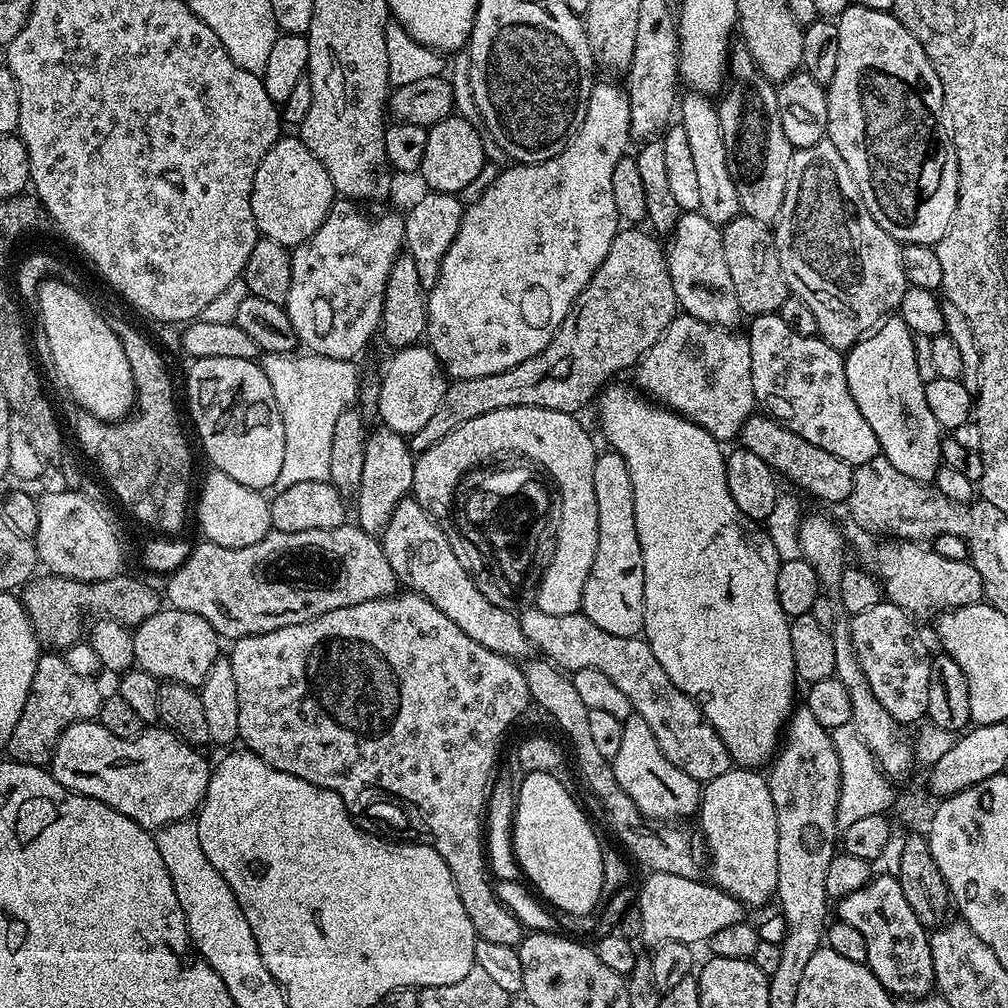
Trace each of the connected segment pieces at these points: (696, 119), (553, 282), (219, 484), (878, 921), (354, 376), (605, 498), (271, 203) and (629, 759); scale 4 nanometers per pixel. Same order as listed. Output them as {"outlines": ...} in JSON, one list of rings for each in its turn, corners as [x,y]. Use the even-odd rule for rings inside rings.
{"outlines":[[[[685,91],[678,100],[678,122],[690,138],[690,151],[698,177],[699,212],[717,226],[729,224],[735,216],[741,215],[738,202],[738,188],[734,178],[730,178],[726,142],[722,138],[720,114],[715,103],[712,104],[703,92]]],[[[593,83],[586,106],[586,118],[569,139],[566,150],[562,150],[546,162],[538,162],[537,164],[513,163],[508,166],[512,168],[506,169],[505,172],[504,170],[497,171],[496,180],[476,201],[465,207],[458,234],[454,238],[454,242],[450,242],[450,250],[446,250],[446,258],[442,258],[438,282],[427,293],[428,331],[426,344],[440,360],[440,367],[452,380],[482,378],[486,374],[502,374],[506,370],[518,366],[518,362],[526,362],[526,358],[534,358],[534,354],[546,350],[550,338],[554,338],[558,326],[562,326],[566,314],[575,305],[578,294],[582,294],[582,290],[590,282],[590,278],[594,278],[598,266],[602,266],[606,254],[610,254],[610,242],[614,242],[617,231],[621,227],[622,221],[618,210],[614,210],[614,166],[618,166],[618,158],[622,158],[629,151],[628,140],[630,141],[630,102],[627,92],[619,83]]],[[[215,470],[209,473],[200,492],[200,505],[194,508],[194,516],[200,519],[200,528],[204,531],[203,539],[227,548],[254,546],[254,542],[261,540],[272,528],[269,497],[263,491],[234,482],[234,478],[226,474]]],[[[873,875],[862,890],[856,890],[854,894],[843,896],[835,905],[834,912],[838,920],[854,926],[854,930],[862,933],[866,938],[868,947],[867,965],[873,974],[882,982],[885,990],[892,993],[896,998],[923,998],[935,989],[936,979],[934,978],[934,958],[930,954],[930,932],[918,922],[914,910],[910,910],[910,902],[906,902],[906,894],[902,894],[902,886],[895,875],[880,876]]],[[[266,352],[259,357],[261,370],[270,378],[270,390],[278,402],[286,434],[286,454],[275,487],[290,490],[298,482],[330,481],[330,442],[338,416],[357,403],[362,372],[350,360],[335,360],[315,354]]],[[[604,450],[597,455],[594,462],[594,495],[598,501],[598,554],[594,554],[594,566],[590,570],[590,578],[586,578],[582,611],[590,622],[594,622],[594,626],[606,630],[606,634],[640,636],[644,631],[642,546],[634,526],[634,486],[630,482],[630,470],[617,452]]],[[[295,135],[287,136],[276,141],[266,158],[262,158],[258,174],[254,174],[252,209],[257,233],[265,240],[282,242],[282,246],[291,250],[306,242],[306,238],[313,236],[318,226],[322,226],[338,193],[330,174],[326,174],[322,162],[310,154],[304,141]]],[[[634,714],[623,722],[622,743],[611,762],[614,778],[618,778],[618,786],[626,790],[630,802],[634,802],[640,813],[652,822],[676,820],[679,816],[695,817],[702,804],[701,781],[678,770],[678,766],[674,766],[674,762],[670,762],[670,758],[658,750],[658,742],[650,725],[642,717]]]]}

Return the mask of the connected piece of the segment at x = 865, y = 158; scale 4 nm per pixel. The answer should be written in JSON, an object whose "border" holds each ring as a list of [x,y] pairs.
{"border":[[[852,2],[841,14],[840,19],[835,21],[835,25],[838,30],[838,67],[834,70],[834,78],[826,86],[828,94],[827,139],[831,140],[834,146],[838,146],[838,154],[842,154],[842,162],[846,162],[846,166],[850,166],[850,174],[854,174],[854,182],[862,194],[862,202],[866,202],[866,210],[870,210],[874,222],[878,222],[878,226],[882,226],[882,230],[886,230],[886,234],[893,236],[901,245],[935,246],[946,234],[946,230],[954,218],[954,210],[958,202],[958,162],[947,147],[944,149],[938,141],[932,140],[932,127],[936,124],[932,112],[938,112],[938,114],[944,112],[942,82],[938,78],[930,58],[926,58],[926,50],[922,50],[918,38],[914,38],[914,34],[910,34],[910,30],[906,30],[906,26],[902,26],[902,22],[891,11],[870,10],[866,6],[858,6]]]}

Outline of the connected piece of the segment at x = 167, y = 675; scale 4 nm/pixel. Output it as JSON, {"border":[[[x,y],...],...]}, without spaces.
{"border":[[[171,606],[161,607],[160,611],[150,614],[150,618],[135,625],[132,641],[135,667],[158,681],[185,684],[195,689],[199,689],[210,674],[210,666],[214,666],[214,662],[222,656],[222,637],[216,633],[214,626],[210,626],[210,622],[206,622],[206,618],[198,618],[198,614]]]}

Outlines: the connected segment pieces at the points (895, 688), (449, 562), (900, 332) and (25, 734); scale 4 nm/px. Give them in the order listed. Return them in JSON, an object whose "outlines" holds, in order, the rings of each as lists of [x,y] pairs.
{"outlines":[[[[881,602],[850,620],[854,654],[858,654],[858,662],[862,662],[866,682],[870,682],[870,690],[874,690],[878,702],[882,702],[902,726],[909,726],[915,720],[923,721],[930,702],[930,651],[912,619],[896,604]]],[[[405,498],[398,502],[394,514],[390,514],[390,522],[382,533],[382,543],[386,562],[390,562],[390,570],[394,570],[397,581],[407,591],[418,592],[421,596],[438,606],[466,638],[474,638],[486,650],[494,650],[500,656],[524,658],[529,655],[530,645],[526,634],[522,634],[519,615],[515,611],[494,606],[478,590],[476,577],[460,565],[454,550],[450,550],[450,542],[446,542],[444,529],[429,516],[415,498]]],[[[889,315],[879,327],[859,340],[853,348],[847,349],[844,356],[844,369],[850,394],[854,402],[858,402],[858,410],[862,410],[862,418],[870,422],[870,430],[874,430],[878,438],[882,455],[890,462],[890,466],[902,470],[902,474],[927,484],[935,481],[936,472],[942,466],[940,458],[942,429],[926,402],[924,393],[926,381],[918,374],[918,358],[914,354],[915,341],[916,336],[908,329],[906,322],[901,320],[899,315]]],[[[45,651],[38,658],[38,666],[34,670],[34,682],[30,682],[30,694],[26,698],[26,706],[22,706],[22,718],[18,718],[18,726],[14,726],[14,734],[10,734],[6,752],[17,764],[29,764],[35,768],[51,765],[52,755],[58,746],[58,738],[71,724],[83,720],[96,720],[100,715],[100,707],[104,705],[105,693],[100,693],[100,688],[93,678],[82,678],[70,666],[66,666],[63,655],[55,651]]]]}

